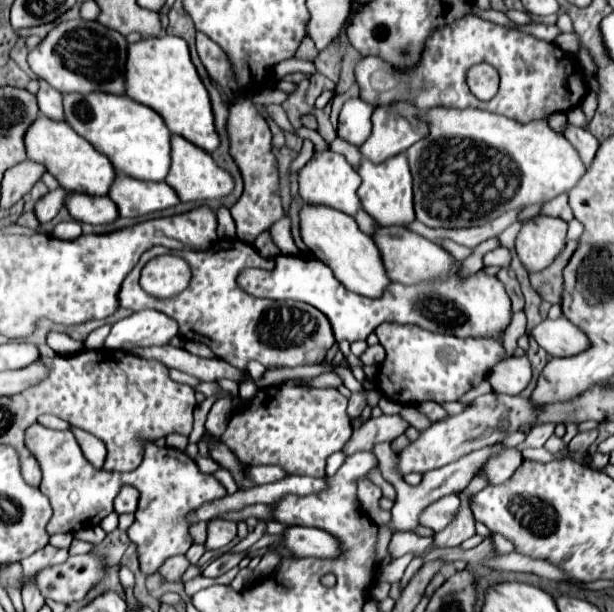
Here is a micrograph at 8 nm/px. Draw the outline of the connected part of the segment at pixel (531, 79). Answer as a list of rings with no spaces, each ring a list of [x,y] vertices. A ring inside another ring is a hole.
[[[481,17],[459,19],[459,23],[453,23],[451,27],[447,27],[447,31],[435,31],[435,37],[431,37],[431,43],[427,43],[427,51],[423,53],[423,63],[419,63],[419,67],[411,71],[411,75],[395,71],[379,57],[365,57],[355,65],[355,79],[361,99],[375,107],[379,103],[393,103],[395,99],[411,99],[411,103],[423,107],[425,111],[441,105],[455,109],[473,107],[513,117],[523,123],[549,117],[555,111],[569,111],[571,107],[577,107],[585,95],[585,73],[581,71],[575,55],[567,55],[555,43],[535,39],[533,35],[525,35],[517,29],[495,25]],[[483,61],[491,63],[499,71],[501,87],[491,101],[479,101],[471,93],[469,103],[465,71],[471,65]],[[379,71],[381,89],[377,89]]]

